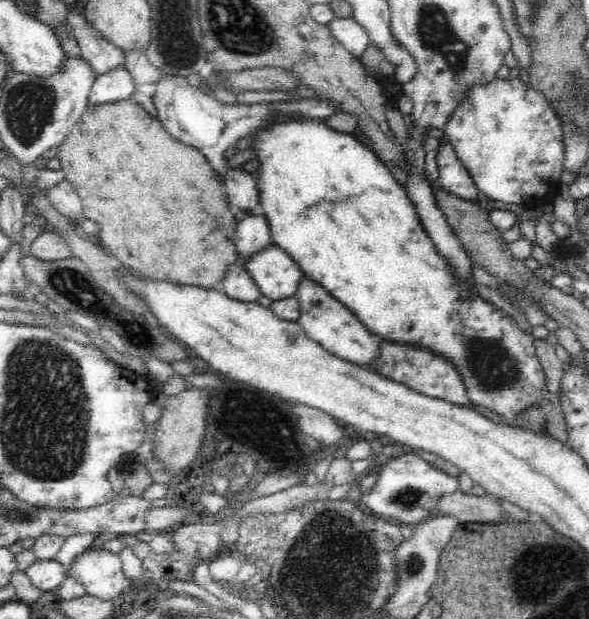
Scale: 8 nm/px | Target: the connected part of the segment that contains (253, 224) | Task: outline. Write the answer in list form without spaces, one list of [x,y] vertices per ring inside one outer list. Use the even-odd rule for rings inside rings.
[[[257,212],[238,222],[234,243],[239,256],[247,258],[275,245],[266,216]]]

